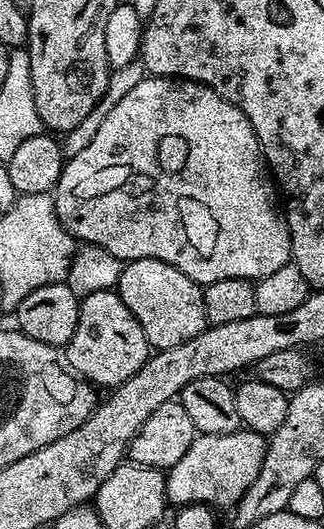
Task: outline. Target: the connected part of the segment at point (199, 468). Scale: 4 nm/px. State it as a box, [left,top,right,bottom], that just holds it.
[166,428,267,507]

